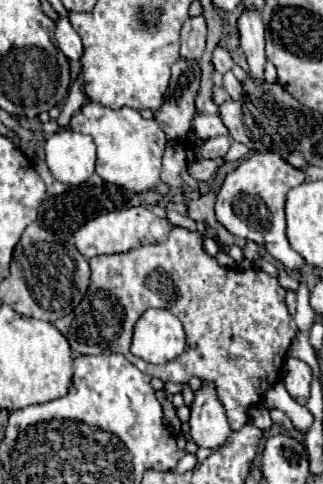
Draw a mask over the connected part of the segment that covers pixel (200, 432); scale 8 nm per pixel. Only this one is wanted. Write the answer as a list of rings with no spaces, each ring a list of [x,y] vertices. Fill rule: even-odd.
[[[203,381],[191,405],[191,437],[199,447],[221,447],[231,435],[225,409],[215,393],[213,381]]]

